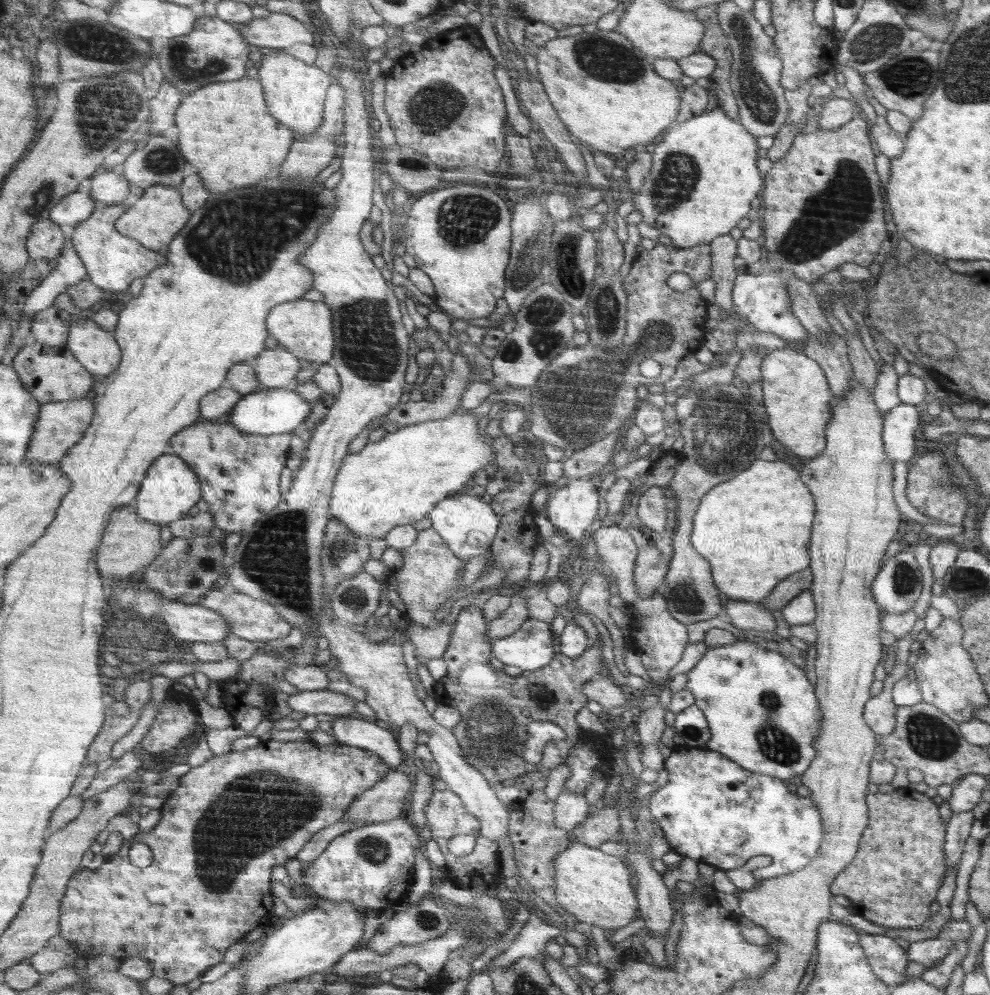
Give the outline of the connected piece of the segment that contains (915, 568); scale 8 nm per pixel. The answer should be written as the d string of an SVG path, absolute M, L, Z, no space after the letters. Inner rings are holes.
M912 550L898 552L884 563L872 584L875 600L886 614L902 614L914 609L922 594L922 572Z

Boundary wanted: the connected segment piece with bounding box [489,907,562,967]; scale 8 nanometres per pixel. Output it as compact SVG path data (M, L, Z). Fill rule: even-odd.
M534 907L529 908L530 917L525 922L519 936L512 942L509 948L498 956L495 956L489 966L510 966L518 958L540 958L544 962L546 943L562 934L559 927L547 924L538 917Z

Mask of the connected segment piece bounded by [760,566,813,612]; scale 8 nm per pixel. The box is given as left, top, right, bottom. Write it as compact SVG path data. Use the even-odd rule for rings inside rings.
M811 567L790 574L786 580L778 583L778 586L770 592L760 604L772 612L773 610L782 610L795 596L801 592L809 590L813 583Z

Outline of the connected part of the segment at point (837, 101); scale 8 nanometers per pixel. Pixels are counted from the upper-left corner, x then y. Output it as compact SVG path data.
M835 97L823 105L818 120L818 129L834 130L846 124L852 118L861 115L858 101L853 98Z

